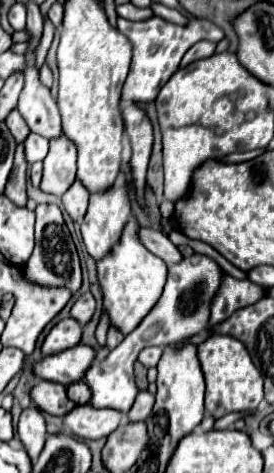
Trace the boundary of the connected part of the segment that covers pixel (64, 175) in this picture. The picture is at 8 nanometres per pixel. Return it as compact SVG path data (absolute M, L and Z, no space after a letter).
M65 137L51 141L51 149L45 157L41 191L61 197L75 181L75 145Z

